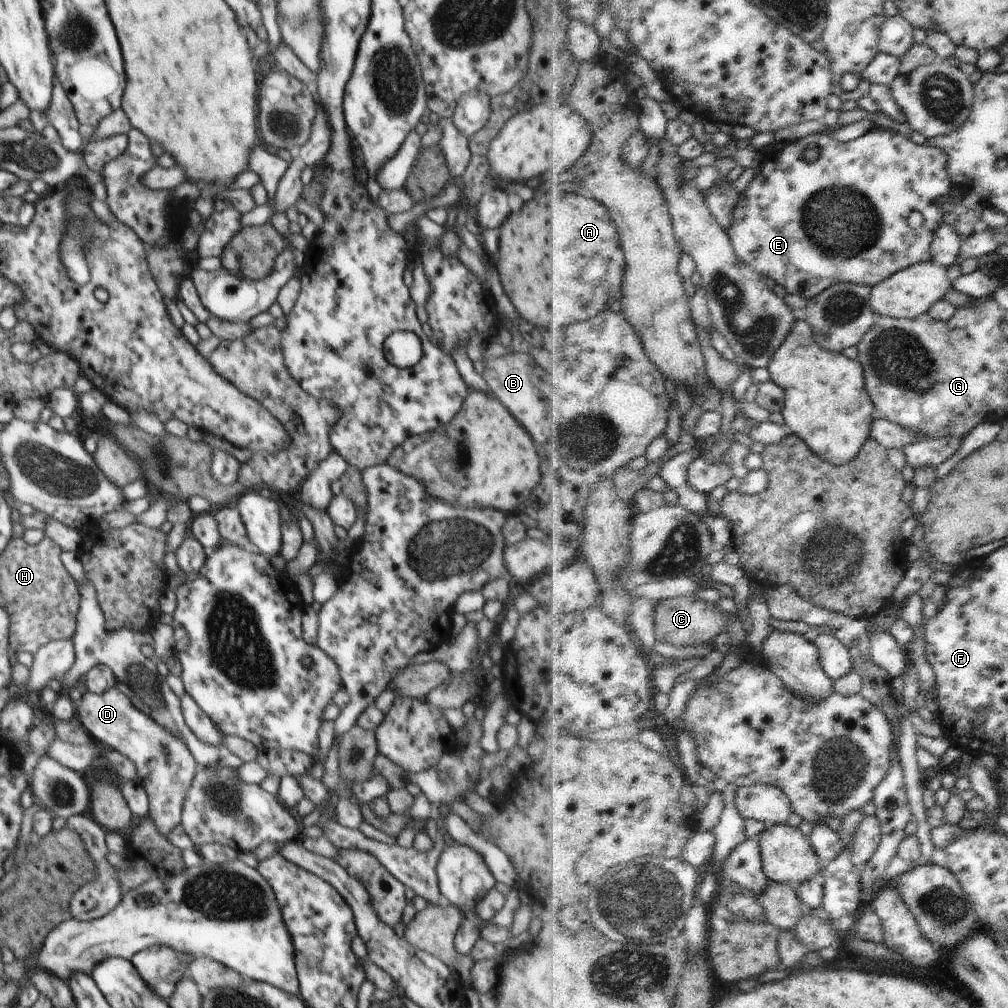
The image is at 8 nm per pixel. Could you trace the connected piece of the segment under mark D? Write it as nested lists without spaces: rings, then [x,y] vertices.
[[[110,688],[104,694],[86,690],[76,711],[92,741],[107,746],[109,750],[118,751],[134,763],[138,784],[148,796],[147,815],[154,822],[156,830],[164,838],[168,838],[168,834],[181,824],[184,798],[201,763],[194,760],[188,746],[178,740],[169,731],[170,728],[134,708],[132,702],[118,688]]]

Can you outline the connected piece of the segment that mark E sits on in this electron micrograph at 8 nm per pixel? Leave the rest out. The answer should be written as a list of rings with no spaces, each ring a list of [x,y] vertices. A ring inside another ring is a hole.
[[[872,128],[864,136],[849,143],[842,143],[830,135],[812,133],[797,141],[788,142],[776,158],[762,163],[749,188],[745,193],[741,194],[742,200],[740,200],[736,212],[734,212],[734,224],[728,228],[727,232],[735,244],[738,257],[742,262],[750,264],[759,274],[772,277],[777,284],[783,285],[788,293],[804,296],[811,302],[818,298],[820,294],[832,288],[832,286],[840,283],[857,283],[876,287],[887,282],[892,276],[902,270],[907,270],[910,266],[914,266],[914,264],[932,262],[934,260],[931,249],[935,242],[936,234],[939,233],[940,228],[944,225],[944,216],[946,216],[946,212],[943,210],[944,204],[953,200],[951,196],[955,183],[950,170],[948,170],[948,164],[950,164],[948,152],[944,152],[942,148],[936,148],[920,142],[916,144],[912,138],[900,134],[894,128]],[[812,144],[816,144],[821,149],[821,155],[815,162],[806,160],[806,150]],[[914,211],[919,211],[925,218],[924,223],[918,229],[912,228],[910,222],[908,222]]]

